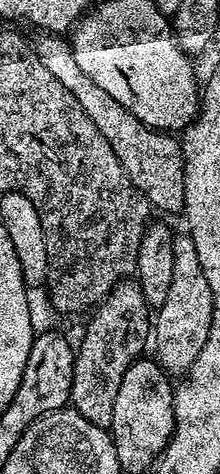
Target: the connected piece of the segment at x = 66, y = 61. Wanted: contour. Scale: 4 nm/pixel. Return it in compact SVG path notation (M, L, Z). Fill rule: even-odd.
M40 35L34 41L34 48L38 59L42 59L42 67L78 99L78 107L86 111L90 123L102 131L106 138L106 143L114 147L114 155L118 155L118 163L126 171L130 183L134 183L140 196L144 197L153 210L161 209L164 213L179 214L184 207L186 199L186 183L184 182L184 151L179 140L175 136L167 135L165 132L151 129L148 125L143 125L118 99L111 98L107 91L102 91L98 83L90 79L90 75L82 72L82 67L78 67L78 62L74 59L74 51L71 44L60 35Z

